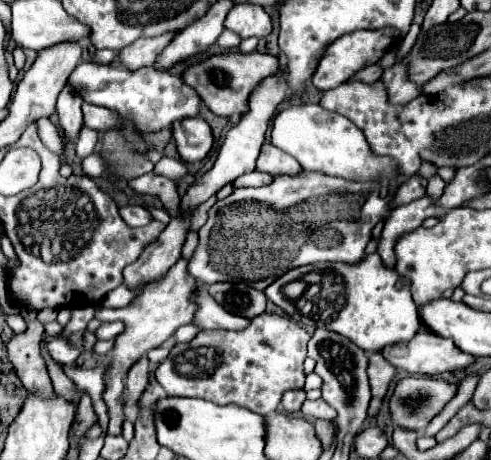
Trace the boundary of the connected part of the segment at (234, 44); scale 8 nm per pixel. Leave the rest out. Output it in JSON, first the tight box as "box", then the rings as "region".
{"box":[218,30,242,52],"region":[[[224,30],[224,32],[220,34],[220,38],[218,38],[218,46],[220,46],[222,50],[226,50],[226,52],[238,48],[240,42],[242,42],[242,38],[240,38],[236,32],[232,32],[232,30]]]}

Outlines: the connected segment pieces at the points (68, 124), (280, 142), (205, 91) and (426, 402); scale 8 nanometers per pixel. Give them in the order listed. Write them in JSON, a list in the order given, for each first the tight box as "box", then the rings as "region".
[{"box":[56,86,82,142],"region":[[[64,86],[64,90],[58,96],[56,102],[56,112],[58,112],[58,126],[62,130],[62,136],[76,142],[82,124],[82,98],[76,96],[76,92],[72,92],[70,86]]]},{"box":[270,104,404,192],"region":[[[298,104],[282,110],[274,118],[270,142],[282,152],[294,156],[304,170],[316,170],[330,176],[340,176],[346,180],[360,180],[360,182],[380,178],[382,192],[386,192],[386,184],[392,178],[398,178],[400,184],[404,182],[396,172],[394,160],[390,160],[388,156],[376,158],[372,154],[362,130],[354,126],[354,122],[350,122],[348,118],[336,112],[324,110],[320,104]]]},{"box":[182,52,278,116],"region":[[[228,52],[228,54],[212,54],[204,58],[202,62],[190,64],[184,74],[182,82],[190,88],[196,90],[200,100],[216,114],[216,116],[234,116],[234,114],[244,114],[248,108],[248,94],[252,88],[264,80],[266,76],[278,74],[278,58],[270,54],[244,54],[244,52]]]},{"box":[390,378,456,432],"region":[[[402,378],[390,398],[392,424],[422,432],[454,394],[456,384],[442,378]]]}]

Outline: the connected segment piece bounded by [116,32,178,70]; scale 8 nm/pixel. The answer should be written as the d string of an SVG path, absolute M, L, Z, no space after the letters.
M164 32L154 38L138 38L130 46L122 48L120 56L116 58L116 64L124 64L128 70L138 70L142 66L152 66L160 52L174 40L178 32Z

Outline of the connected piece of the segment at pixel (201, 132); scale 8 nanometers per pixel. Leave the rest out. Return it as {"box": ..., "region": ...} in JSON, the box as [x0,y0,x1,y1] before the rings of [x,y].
{"box":[172,116,212,162],"region":[[[200,116],[184,118],[172,124],[172,138],[184,162],[200,162],[212,148],[212,130]]]}

